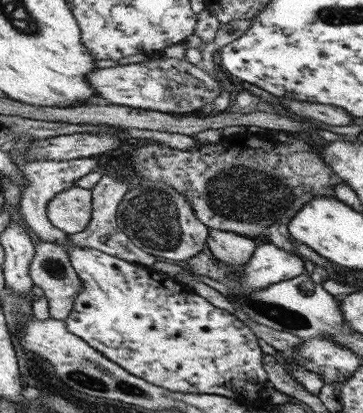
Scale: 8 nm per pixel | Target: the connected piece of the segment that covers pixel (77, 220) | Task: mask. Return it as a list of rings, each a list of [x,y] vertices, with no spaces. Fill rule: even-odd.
[[[71,187],[49,200],[46,214],[55,228],[71,235],[89,226],[92,210],[92,192]]]

